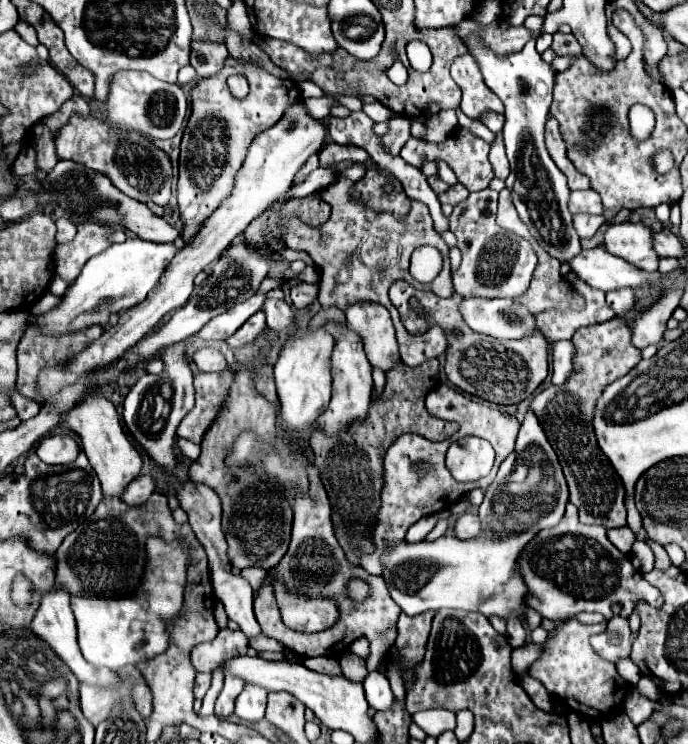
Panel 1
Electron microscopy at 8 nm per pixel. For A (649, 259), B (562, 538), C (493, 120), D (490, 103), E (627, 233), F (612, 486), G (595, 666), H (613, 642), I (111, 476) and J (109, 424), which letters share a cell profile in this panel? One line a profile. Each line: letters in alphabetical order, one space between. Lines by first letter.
A E
B
C
D
F
G
H
I J

